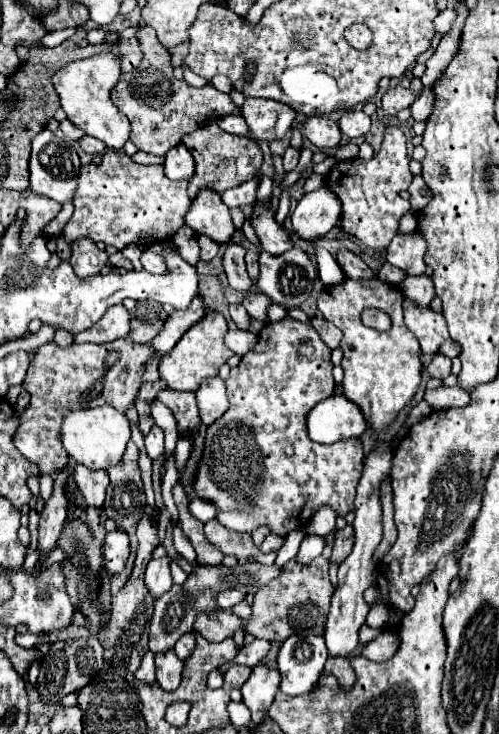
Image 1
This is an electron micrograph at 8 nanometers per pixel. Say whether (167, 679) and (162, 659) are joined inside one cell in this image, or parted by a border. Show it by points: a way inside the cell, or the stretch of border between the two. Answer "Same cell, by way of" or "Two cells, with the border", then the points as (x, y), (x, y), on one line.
Same cell, by way of (165, 670)

